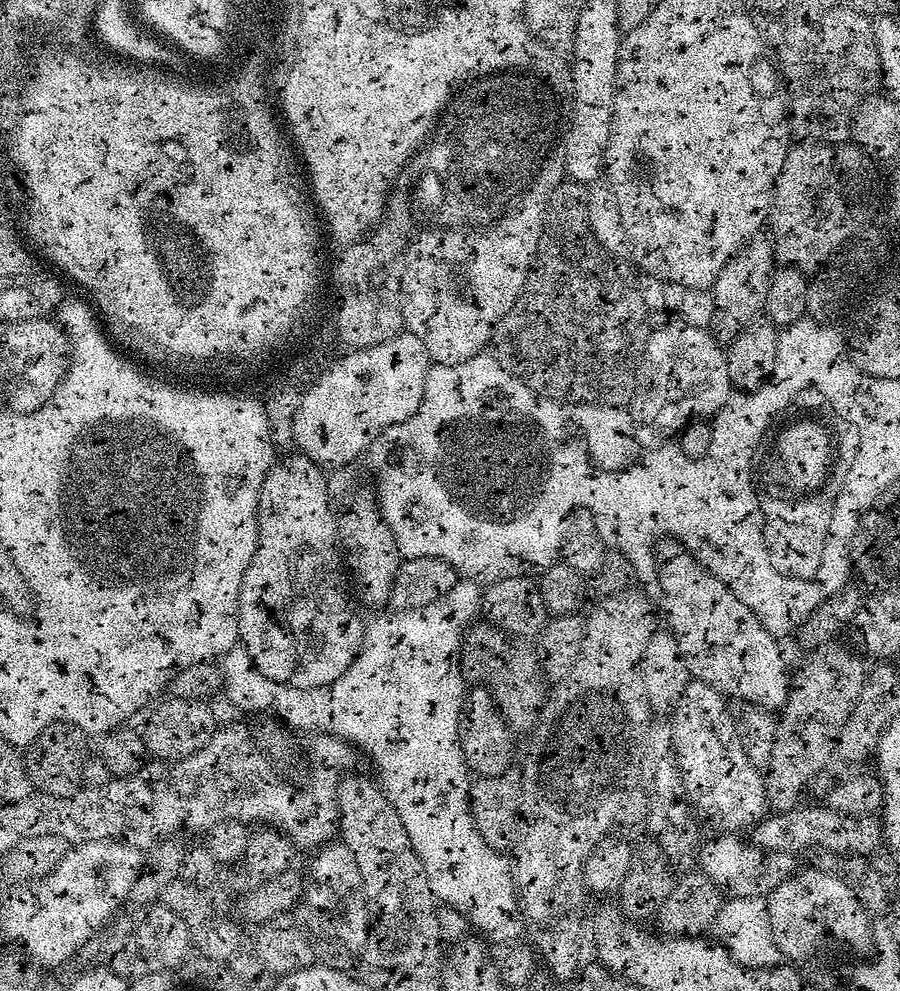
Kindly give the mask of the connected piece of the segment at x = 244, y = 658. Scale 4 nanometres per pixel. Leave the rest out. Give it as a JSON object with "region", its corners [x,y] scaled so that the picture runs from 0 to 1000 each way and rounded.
{"region":[[[511,583],[496,599],[491,599],[491,603],[474,612],[414,621],[418,623],[406,629],[402,652],[393,668],[384,672],[384,680],[371,684],[371,688],[362,692],[318,692],[304,688],[304,684],[296,684],[296,680],[282,672],[273,652],[266,648],[242,664],[242,673],[247,702],[260,713],[271,718],[293,718],[289,720],[310,727],[330,740],[373,743],[403,762],[406,759],[418,774],[422,795],[438,817],[442,817],[447,834],[451,834],[451,846],[456,846],[456,854],[460,854],[460,862],[464,862],[469,878],[473,878],[473,890],[478,890],[478,898],[486,909],[516,923],[539,950],[552,949],[563,954],[583,943],[578,909],[573,907],[573,889],[569,887],[569,869],[557,857],[544,855],[527,834],[520,808],[522,780],[511,752],[511,717],[518,701],[518,687],[511,675],[511,653],[517,638],[524,633],[534,614],[534,590],[528,585]]]}

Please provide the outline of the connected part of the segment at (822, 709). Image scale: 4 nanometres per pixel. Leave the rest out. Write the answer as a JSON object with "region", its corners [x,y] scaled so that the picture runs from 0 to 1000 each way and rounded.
{"region":[[[926,648],[923,650],[914,650],[908,654],[901,655],[897,659],[898,662],[893,666],[893,671],[889,675],[881,677],[878,682],[878,689],[876,692],[876,706],[871,709],[870,714],[866,715],[864,726],[862,728],[862,740],[860,741],[860,757],[856,757],[856,769],[851,776],[851,782],[848,784],[849,796],[851,797],[851,805],[853,806],[853,813],[858,819],[872,819],[879,815],[886,814],[890,810],[893,798],[898,795],[898,790],[919,773],[923,767],[929,763],[929,747],[936,741],[936,733],[940,733],[940,725],[944,725],[944,716],[949,716],[949,708],[953,704],[953,700],[958,700],[958,692],[960,691],[960,683],[962,681],[962,669],[960,670],[961,663],[957,661],[950,653],[941,654],[940,651],[933,650],[934,648]]]}

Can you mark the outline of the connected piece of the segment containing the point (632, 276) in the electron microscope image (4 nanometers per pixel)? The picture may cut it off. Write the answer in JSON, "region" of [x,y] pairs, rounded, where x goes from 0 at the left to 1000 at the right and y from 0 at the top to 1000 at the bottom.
{"region":[[[630,180],[620,188],[616,188],[616,196],[611,196],[611,204],[607,204],[602,240],[598,240],[596,263],[592,264],[591,271],[587,273],[580,297],[576,297],[571,309],[567,309],[567,313],[562,313],[562,317],[552,325],[551,331],[547,335],[544,354],[553,365],[553,369],[558,369],[558,373],[567,373],[567,377],[571,377],[571,381],[584,385],[584,390],[589,390],[589,394],[593,394],[599,400],[606,400],[608,404],[666,408],[668,412],[693,412],[700,408],[704,398],[707,370],[710,367],[710,362],[713,361],[714,351],[718,349],[722,336],[720,328],[722,308],[720,309],[716,304],[716,295],[711,292],[710,285],[707,284],[708,271],[697,261],[676,255],[660,240],[652,212],[653,189],[654,187],[643,186],[641,182]]]}

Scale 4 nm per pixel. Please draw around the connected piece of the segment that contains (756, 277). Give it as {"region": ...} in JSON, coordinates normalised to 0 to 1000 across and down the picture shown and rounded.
{"region":[[[849,236],[834,238],[813,257],[811,264],[802,268],[802,276],[798,276],[789,292],[793,303],[793,319],[789,334],[799,347],[812,347],[816,341],[820,341],[820,337],[824,337],[829,328],[834,327],[849,315],[851,296],[856,294],[856,281],[863,268],[858,243]]]}

